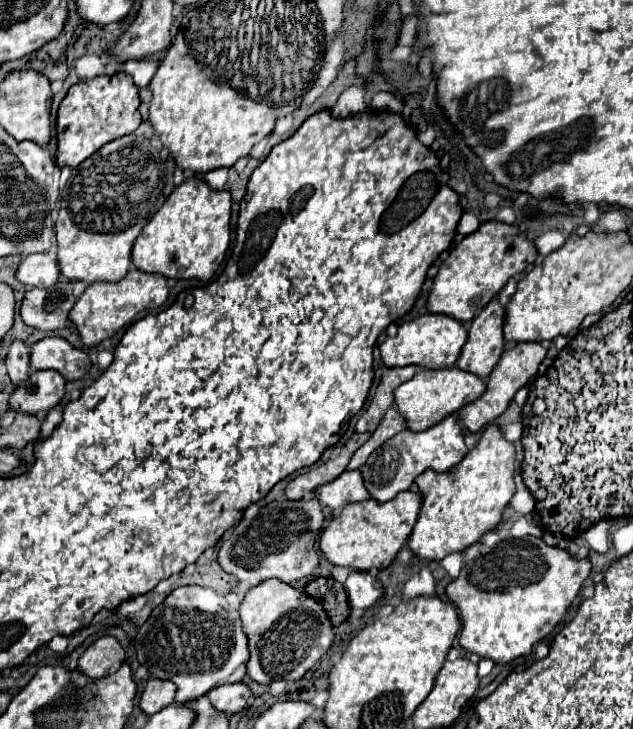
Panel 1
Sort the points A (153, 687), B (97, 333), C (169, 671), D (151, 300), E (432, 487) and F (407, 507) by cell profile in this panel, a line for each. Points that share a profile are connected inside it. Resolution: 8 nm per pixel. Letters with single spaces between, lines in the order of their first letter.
A
B D
C
E
F

